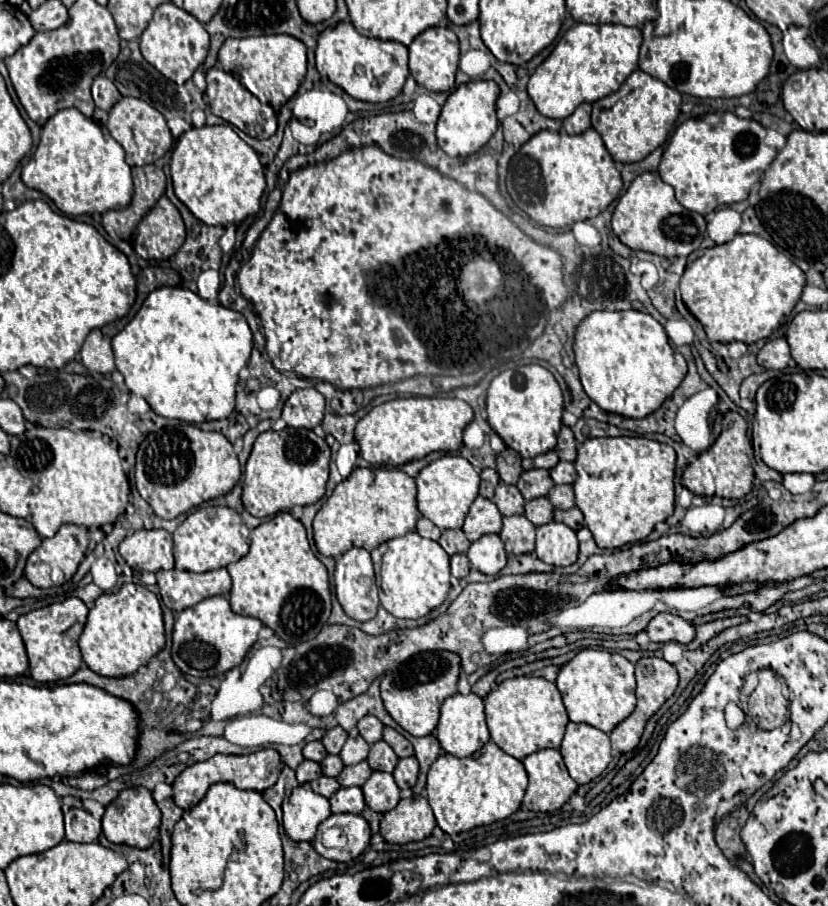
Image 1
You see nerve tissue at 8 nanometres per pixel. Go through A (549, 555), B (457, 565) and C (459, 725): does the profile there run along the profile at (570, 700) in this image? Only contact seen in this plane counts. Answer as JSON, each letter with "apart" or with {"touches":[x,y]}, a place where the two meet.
{"A":"apart","B":"apart","C":"apart"}

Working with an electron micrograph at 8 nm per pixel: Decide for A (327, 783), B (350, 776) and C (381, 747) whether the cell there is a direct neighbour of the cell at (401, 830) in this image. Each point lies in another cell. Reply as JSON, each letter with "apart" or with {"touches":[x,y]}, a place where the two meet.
{"A":"apart","B":"apart","C":"apart"}

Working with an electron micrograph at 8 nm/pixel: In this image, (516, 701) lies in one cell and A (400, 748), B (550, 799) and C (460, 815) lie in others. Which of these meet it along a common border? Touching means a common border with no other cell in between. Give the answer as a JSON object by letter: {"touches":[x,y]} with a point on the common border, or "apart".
{"A":"apart","B":{"touches":[540,749]},"C":{"touches":[505,751]}}

